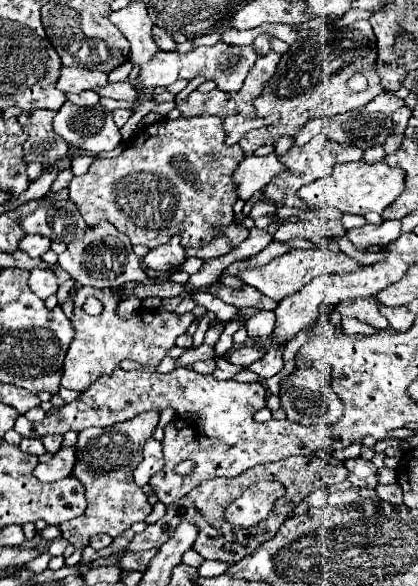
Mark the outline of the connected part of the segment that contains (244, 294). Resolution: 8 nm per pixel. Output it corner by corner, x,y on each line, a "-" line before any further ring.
214,283
210,287
200,287
200,289
192,287
190,289
190,293
196,293
196,291
212,293
218,299
222,299
224,303
230,303
230,305
234,305
238,309
266,309
266,311
272,311
278,305
276,301
268,299
266,295
260,295
256,289
252,289
248,285
244,285
240,289
232,289
232,287
226,287
222,283

